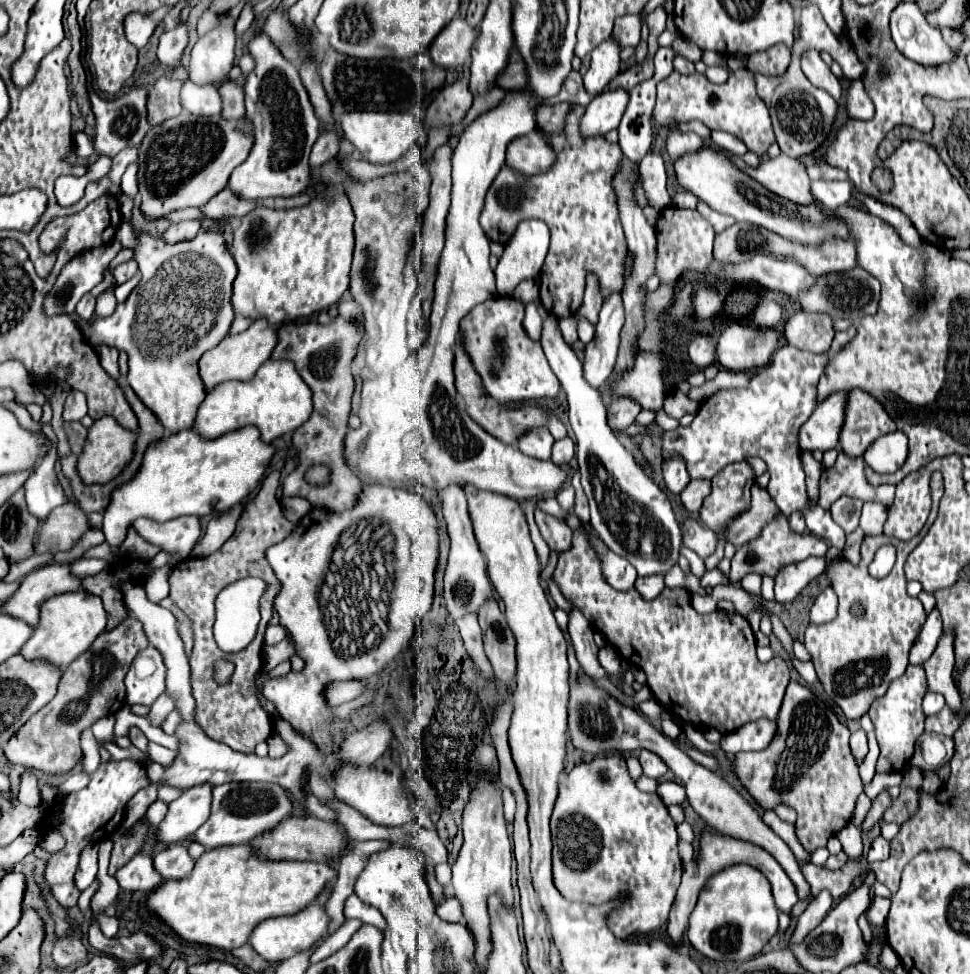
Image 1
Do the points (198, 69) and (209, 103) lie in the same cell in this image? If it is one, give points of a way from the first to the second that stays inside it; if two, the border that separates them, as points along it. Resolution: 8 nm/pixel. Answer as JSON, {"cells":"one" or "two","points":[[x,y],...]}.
{"cells":"two","points":[[186,78],[188,78],[191,82],[198,84],[199,86],[217,86]]}

